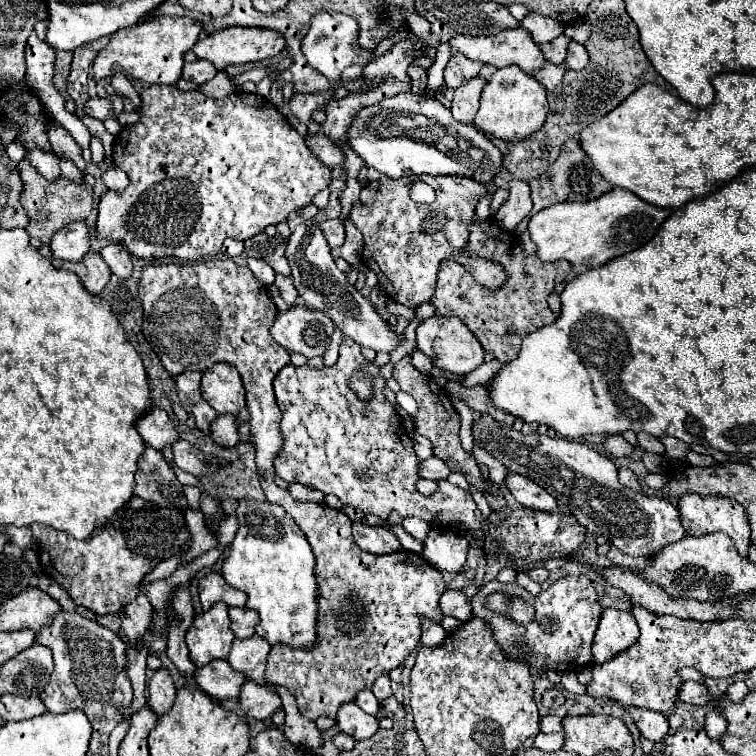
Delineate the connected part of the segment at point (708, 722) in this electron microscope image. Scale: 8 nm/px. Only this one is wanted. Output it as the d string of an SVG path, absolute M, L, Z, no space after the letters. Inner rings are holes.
M719 696L719 698L713 700L713 708L705 716L705 730L707 730L709 738L713 738L713 740L719 740L721 734L725 732L725 726L727 726L725 724L725 718L721 716L721 710L719 710L719 700L721 698L723 696Z

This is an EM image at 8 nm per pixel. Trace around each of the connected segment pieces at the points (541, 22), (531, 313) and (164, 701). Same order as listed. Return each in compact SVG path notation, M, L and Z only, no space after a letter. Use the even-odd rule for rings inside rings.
M531 12L525 20L521 20L521 26L531 34L533 42L539 46L561 36L565 30L565 26L561 22L551 20L547 16L541 16L541 14L535 14L535 12Z
M477 216L473 218L467 248L473 256L483 256L501 264L507 272L507 282L499 290L481 288L463 266L453 260L445 260L439 266L437 286L431 296L435 316L457 316L475 334L483 350L493 352L499 362L507 364L519 354L521 340L527 334L557 320L547 304L547 296L553 292L555 284L563 282L563 278L571 272L571 264L565 260L549 264L539 260L537 254L527 256L523 252L523 242L519 240L519 234L501 228L493 216L489 216L487 220L481 220Z
M161 668L155 672L155 676L149 682L149 696L147 696L147 708L153 710L159 718L169 712L169 708L175 702L175 684L171 674Z

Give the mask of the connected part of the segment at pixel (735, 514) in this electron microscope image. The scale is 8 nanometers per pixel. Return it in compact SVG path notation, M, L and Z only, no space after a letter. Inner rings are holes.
M685 494L685 496L679 498L677 506L679 506L683 528L685 528L687 534L703 536L703 534L711 534L711 532L725 532L735 542L735 548L739 550L739 554L747 556L747 548L751 544L751 540L749 540L749 522L747 522L747 516L745 516L745 508L741 508L741 504L737 504L729 498Z

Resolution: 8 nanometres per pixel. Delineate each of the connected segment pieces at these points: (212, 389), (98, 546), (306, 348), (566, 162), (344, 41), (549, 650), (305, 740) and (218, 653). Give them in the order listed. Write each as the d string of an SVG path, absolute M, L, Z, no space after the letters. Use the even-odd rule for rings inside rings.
M215 364L203 372L201 396L217 414L237 416L245 408L245 388L237 368L229 364Z
M133 496L115 516L87 540L79 542L67 532L33 524L33 536L39 538L39 560L43 572L59 582L77 606L93 610L97 616L119 614L139 594L141 578L161 560L175 556L191 540L183 512L175 506L161 508L153 502Z
M293 306L289 312L277 314L271 336L285 350L303 354L305 358L323 356L333 334L333 322L317 310Z
M567 140L561 146L559 158L547 168L547 172L543 176L533 178L529 182L529 186L531 186L531 200L533 200L533 204L543 204L543 206L551 206L555 202L565 202L565 200L571 200L571 202L587 202L587 200L599 198L601 194L605 194L605 192L609 192L613 188L591 166L591 160L585 156L585 152L577 144L577 140Z
M319 12L313 16L311 26L302 40L302 52L307 64L321 72L329 80L337 80L343 68L351 64L367 64L371 52L361 48L359 42L359 26L354 18L337 12Z
M563 576L555 584L543 588L539 596L531 596L517 584L501 584L501 582L489 582L483 586L473 598L473 614L481 616L487 620L493 628L493 634L503 648L507 656L513 658L523 658L525 664L537 670L557 670L557 672L577 672L589 664L593 664L593 654L591 654L591 642L601 618L603 608L597 602L597 594L593 590L593 584L587 576ZM493 592L503 592L509 596L519 596L525 602L531 602L535 606L535 618L527 624L517 624L513 618L503 616L499 612L491 612L485 606L485 598ZM519 644L529 644L531 654L523 654L519 650Z
M275 686L275 692L279 694L279 698L283 702L283 710L285 710L285 738L291 744L297 744L299 748L305 748L305 750L317 754L323 740L321 740L321 732L317 730L315 722L307 720L303 714L299 714L299 710L295 706L295 698L289 694L287 688Z
M217 602L207 612L195 616L185 636L189 656L195 666L205 666L215 658L227 658L235 638L229 628L231 620L227 610L227 604Z

